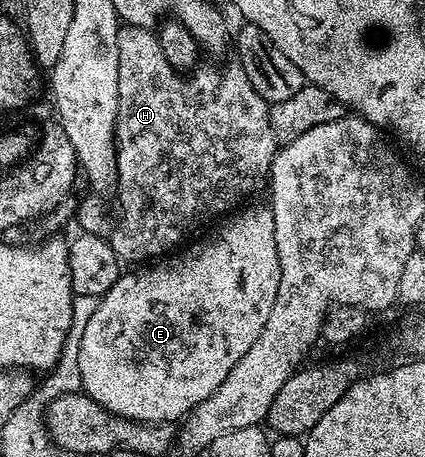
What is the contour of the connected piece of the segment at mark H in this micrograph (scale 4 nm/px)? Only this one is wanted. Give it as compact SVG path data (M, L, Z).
M123 24L118 31L118 122L114 128L114 139L118 142L118 226L109 233L110 221L106 218L106 209L101 205L99 198L90 195L90 198L78 209L78 229L83 233L108 234L110 246L117 251L123 262L138 261L134 263L150 263L161 259L171 251L177 250L187 240L189 233L197 234L201 225L209 226L213 217L221 218L231 211L237 210L243 204L242 197L246 197L258 184L267 180L270 164L274 162L276 152L276 138L272 131L270 118L270 102L263 99L248 83L248 75L244 75L242 66L237 63L231 65L205 65L199 64L193 71L183 75L179 70L173 69L164 59L164 51L160 51L157 36L151 30L141 29L135 25Z

